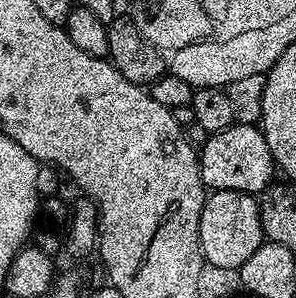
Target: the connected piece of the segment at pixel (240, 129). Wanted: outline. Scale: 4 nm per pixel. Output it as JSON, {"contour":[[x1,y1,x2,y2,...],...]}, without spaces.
{"contour":[[234,124,204,140,206,142,199,146,201,179,210,191,226,190,257,196,274,181,275,163,271,148,267,148,265,135,256,125]]}

